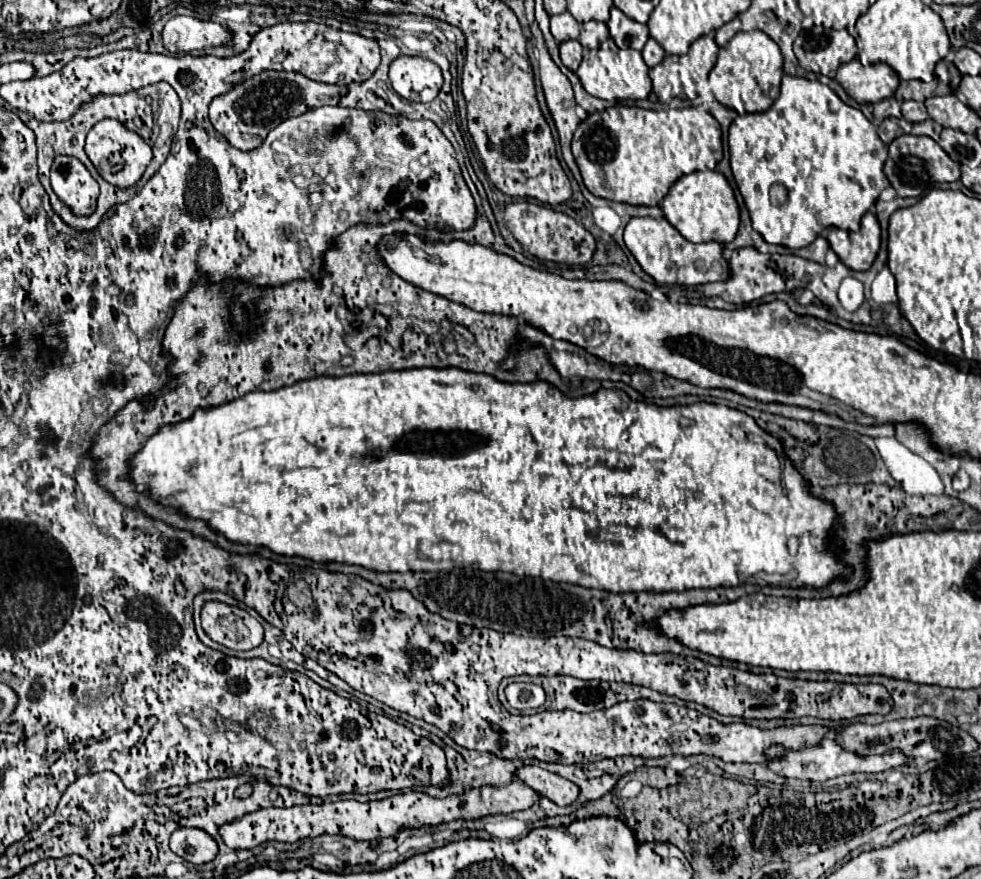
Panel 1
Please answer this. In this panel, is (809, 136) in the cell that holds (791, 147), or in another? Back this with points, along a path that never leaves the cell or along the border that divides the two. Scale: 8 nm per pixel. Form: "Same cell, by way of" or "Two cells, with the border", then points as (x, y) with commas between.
Same cell, by way of (793, 147)

